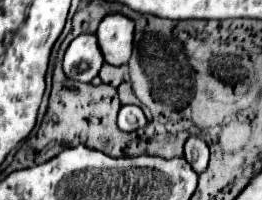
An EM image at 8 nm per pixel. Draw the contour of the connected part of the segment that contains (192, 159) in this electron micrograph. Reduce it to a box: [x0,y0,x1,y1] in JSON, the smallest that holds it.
[185,136,209,174]

